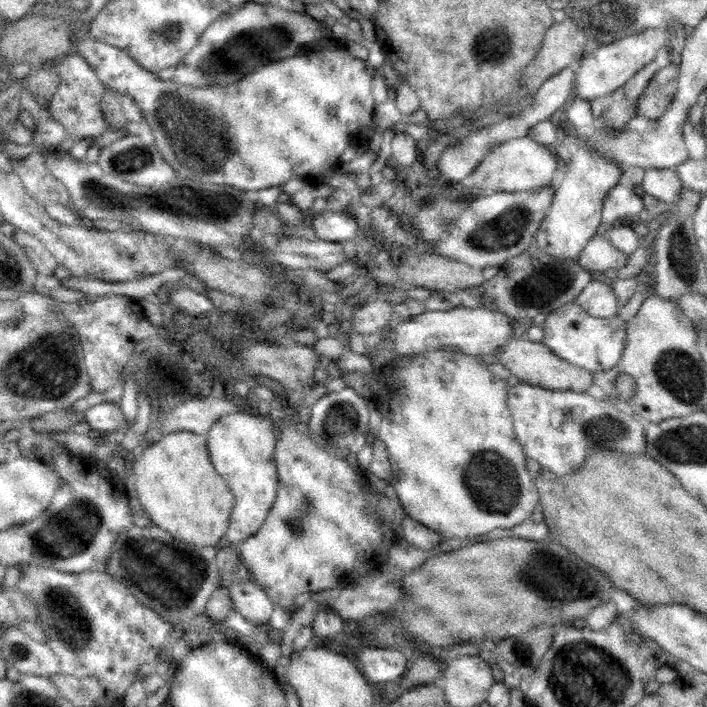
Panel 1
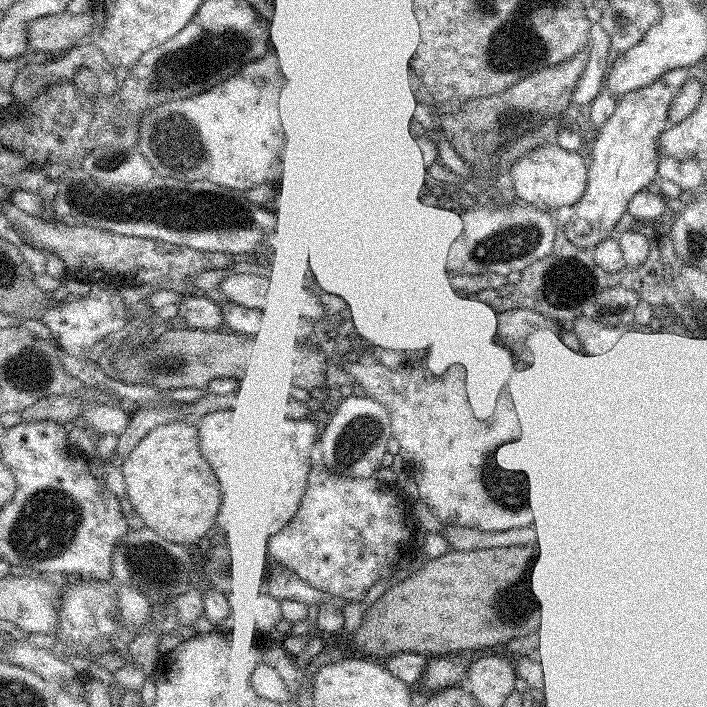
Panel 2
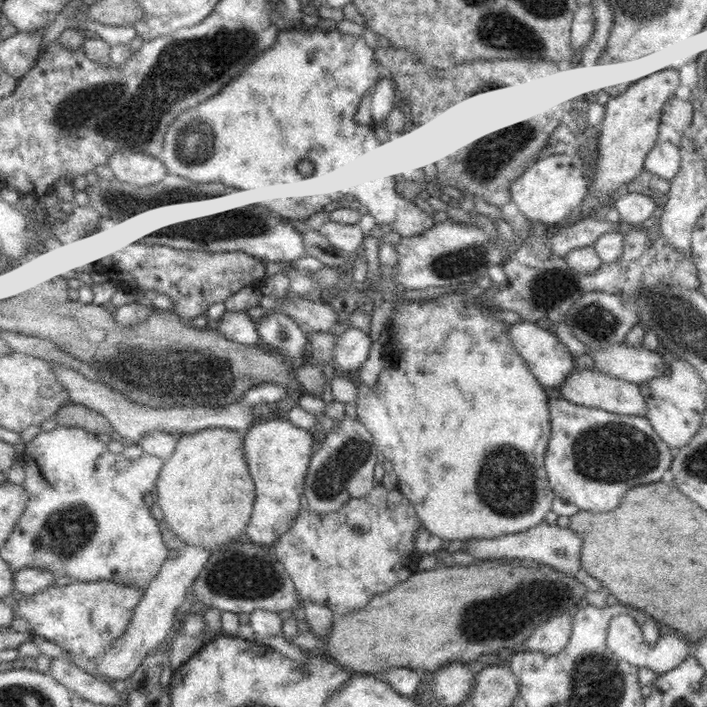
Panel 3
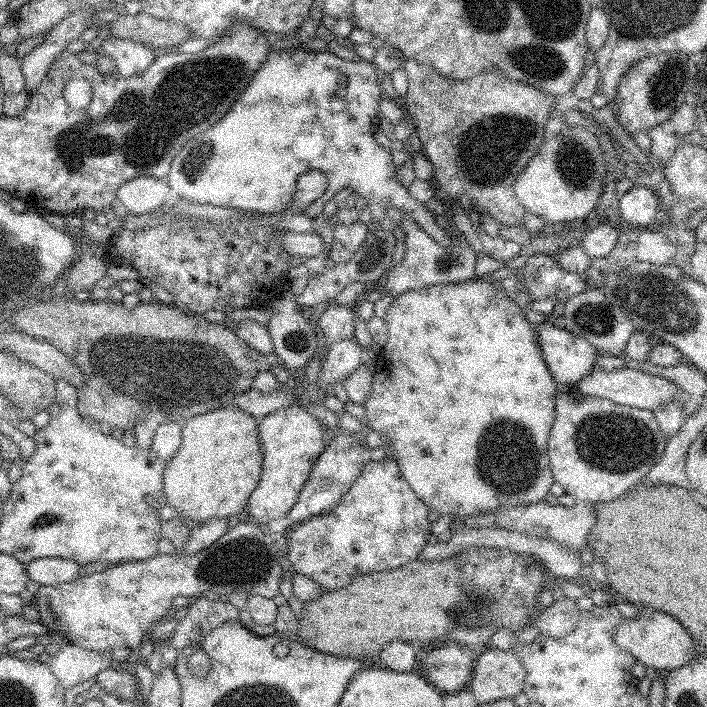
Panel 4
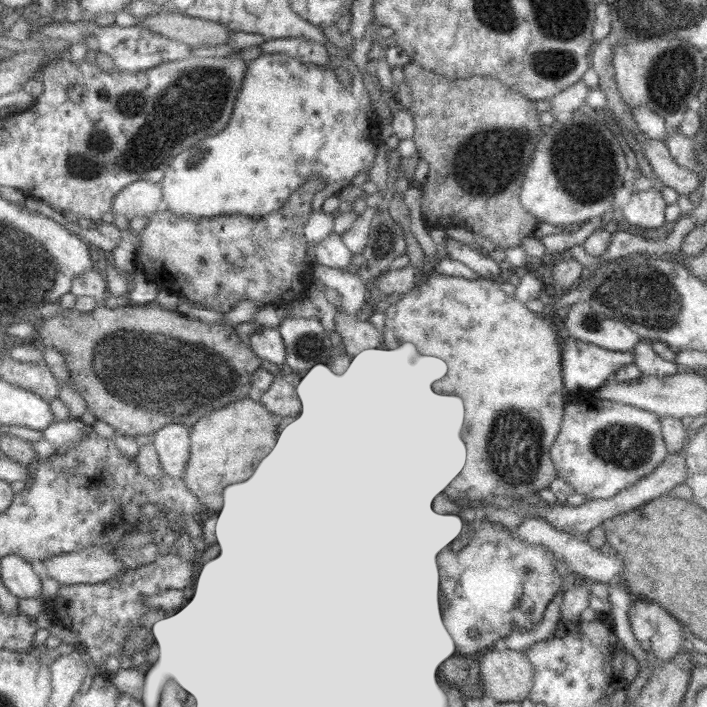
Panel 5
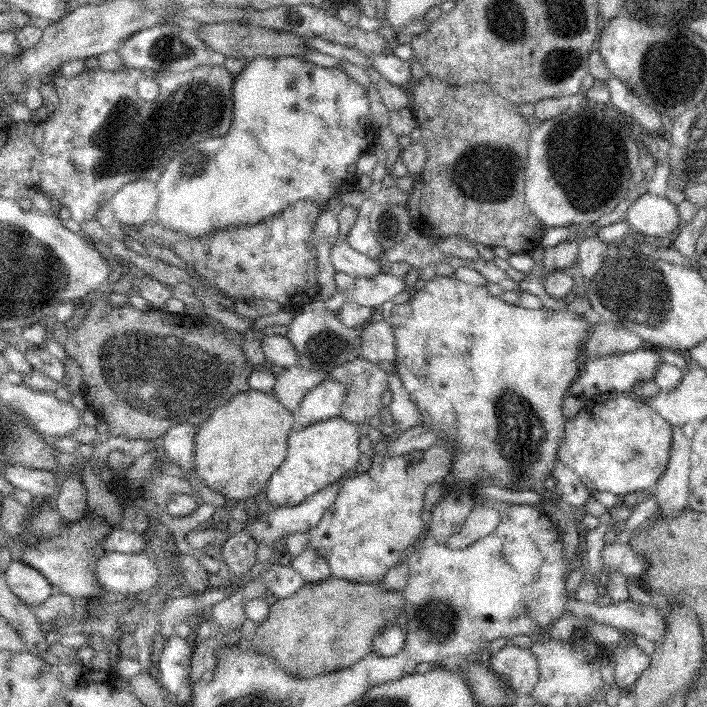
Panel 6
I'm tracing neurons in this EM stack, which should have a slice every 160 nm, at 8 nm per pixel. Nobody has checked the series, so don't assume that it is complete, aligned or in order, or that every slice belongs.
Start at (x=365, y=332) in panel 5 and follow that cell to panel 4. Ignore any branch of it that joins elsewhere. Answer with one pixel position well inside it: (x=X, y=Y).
(x=337, y=320)

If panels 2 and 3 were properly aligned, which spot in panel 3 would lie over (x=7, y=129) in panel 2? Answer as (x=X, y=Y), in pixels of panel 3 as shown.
(x=20, y=114)

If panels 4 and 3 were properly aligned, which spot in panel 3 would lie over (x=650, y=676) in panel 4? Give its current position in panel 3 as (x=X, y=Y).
(x=651, y=678)

